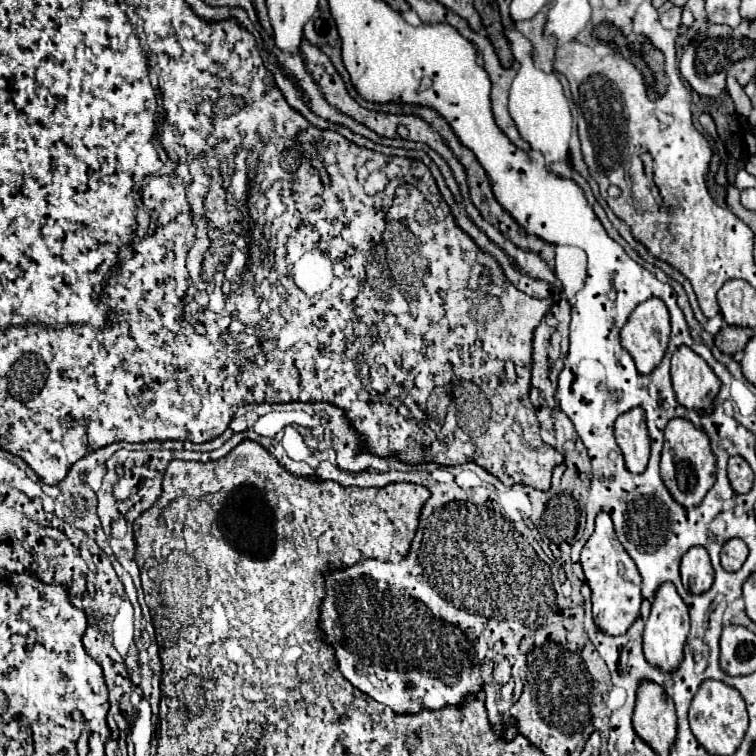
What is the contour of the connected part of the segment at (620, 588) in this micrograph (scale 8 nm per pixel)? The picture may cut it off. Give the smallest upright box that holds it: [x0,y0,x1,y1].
[580,512,642,636]

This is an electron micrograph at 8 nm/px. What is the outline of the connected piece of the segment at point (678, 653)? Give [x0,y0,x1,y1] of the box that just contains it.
[644,582,690,670]

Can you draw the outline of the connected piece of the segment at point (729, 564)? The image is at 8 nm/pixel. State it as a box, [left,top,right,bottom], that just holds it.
[720,538,748,572]

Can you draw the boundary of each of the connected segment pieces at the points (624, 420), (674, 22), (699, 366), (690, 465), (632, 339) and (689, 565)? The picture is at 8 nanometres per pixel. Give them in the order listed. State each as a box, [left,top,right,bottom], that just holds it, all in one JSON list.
[[616,408,650,474],[660,6,684,30],[672,346,720,410],[660,418,716,508],[622,298,670,374],[680,546,714,594]]

